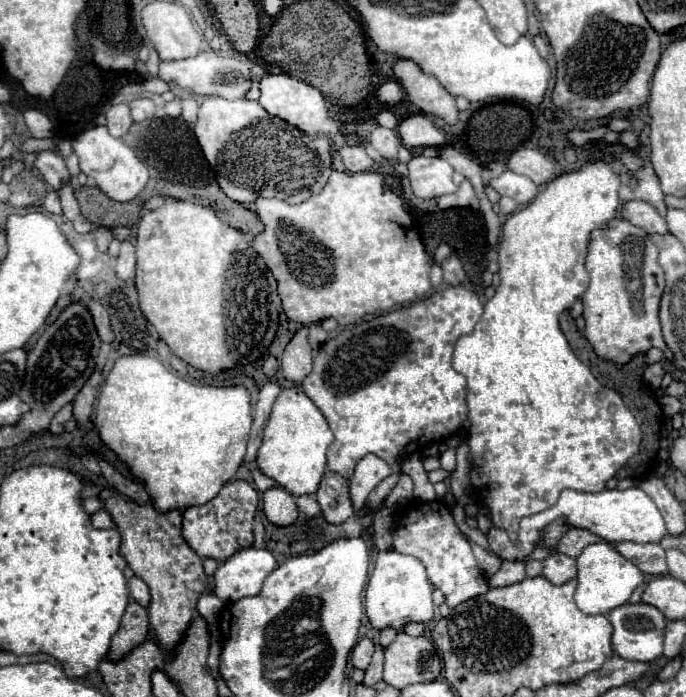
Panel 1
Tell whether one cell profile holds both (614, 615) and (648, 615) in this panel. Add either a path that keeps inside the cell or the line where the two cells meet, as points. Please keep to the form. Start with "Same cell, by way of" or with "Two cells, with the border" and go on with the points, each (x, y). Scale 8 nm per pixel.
Same cell, by way of (632, 610)

